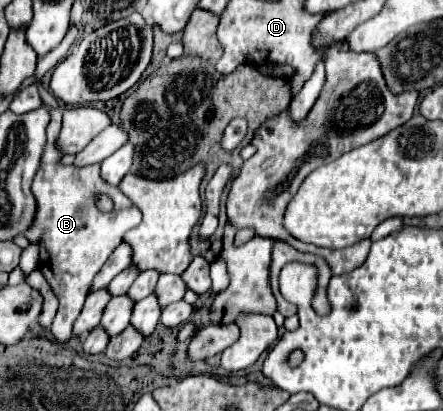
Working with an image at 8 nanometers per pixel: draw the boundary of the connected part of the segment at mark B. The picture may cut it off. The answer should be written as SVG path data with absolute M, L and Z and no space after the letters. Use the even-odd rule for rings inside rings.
M45 103L43 107L47 107L51 113L51 123L47 127L45 155L31 185L31 191L37 199L37 215L33 219L33 227L25 231L25 237L29 243L41 245L37 269L45 275L47 283L59 299L59 311L53 319L51 333L59 343L67 343L71 339L73 321L85 303L95 273L121 243L123 235L141 223L141 211L137 211L137 207L129 203L129 199L117 187L101 181L99 165L59 165L61 155L53 145L61 129L61 109L51 109ZM97 195L111 197L113 209L109 213L99 211Z

